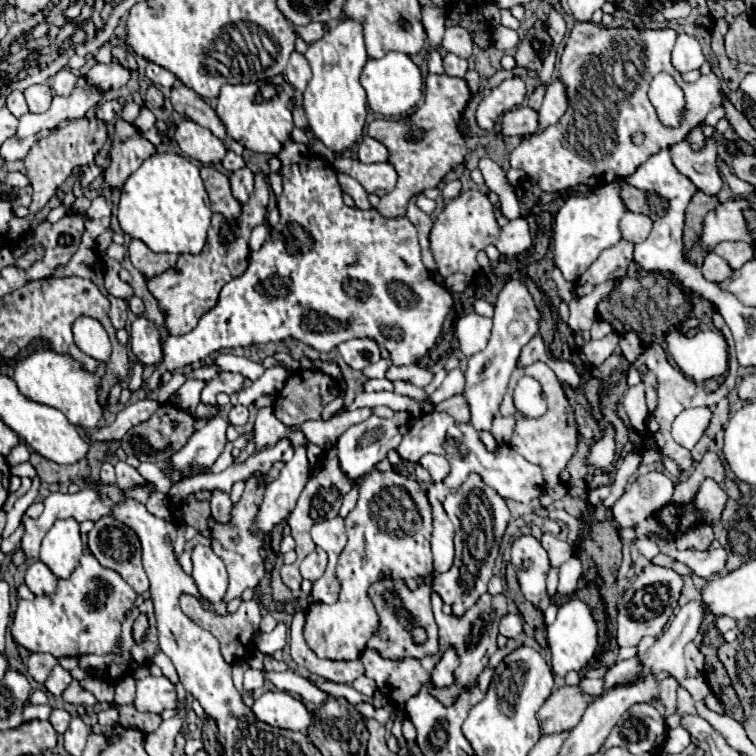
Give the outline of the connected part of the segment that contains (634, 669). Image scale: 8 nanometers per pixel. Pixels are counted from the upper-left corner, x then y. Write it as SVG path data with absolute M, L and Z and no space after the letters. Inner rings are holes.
M635 658L619 660L615 666L609 668L609 672L605 676L605 692L607 692L607 688L611 688L611 684L635 680L635 676L639 676L639 672L643 672L643 668L639 668L639 660L635 660Z

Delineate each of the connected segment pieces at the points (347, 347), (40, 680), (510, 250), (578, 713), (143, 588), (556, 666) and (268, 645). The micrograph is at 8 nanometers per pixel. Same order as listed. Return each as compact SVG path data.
M353 338L353 340L347 340L347 342L339 344L339 352L341 352L343 360L353 370L363 370L369 364L379 362L379 358L381 358L381 348L371 338Z
M31 654L27 668L37 684L45 684L51 670L57 666L57 658L51 654Z
M523 218L511 220L507 226L501 228L501 236L497 240L497 250L503 256L517 256L531 248L531 236L527 222Z
M579 684L555 690L537 712L537 720L541 724L543 734L575 728L575 724L579 724L583 712L591 702L593 696L583 692Z
M113 516L99 518L93 526L93 530L89 532L89 550L105 568L119 572L137 594L143 594L149 590L149 580L147 580L143 564L141 564L141 544L139 544L135 532L125 528L123 522L119 522Z
M575 596L561 604L555 622L547 626L547 642L551 650L551 668L557 676L565 676L571 670L581 670L593 658L597 648L597 624L591 616L589 604Z
M277 624L277 628L271 632L271 634L263 634L261 636L261 642L259 642L259 650L263 652L263 654L273 654L275 650L283 650L283 646L287 644L287 628L285 628L285 624Z

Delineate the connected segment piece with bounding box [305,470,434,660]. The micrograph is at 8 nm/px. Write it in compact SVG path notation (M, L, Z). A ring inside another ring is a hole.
M373 470L359 482L357 506L345 518L347 546L339 556L337 578L341 580L341 596L331 606L311 604L305 618L305 642L319 656L329 660L357 660L367 640L371 638L377 614L369 608L367 586L387 576L402 579L412 590L423 576L433 576L431 538L431 508L425 492L415 480L397 472ZM381 522L381 526L379 526Z

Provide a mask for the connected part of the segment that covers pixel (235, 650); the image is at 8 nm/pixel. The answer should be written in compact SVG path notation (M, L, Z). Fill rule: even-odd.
M181 596L181 610L193 622L217 636L225 662L233 664L249 656L251 652L251 634L257 630L257 610L255 600L241 602L239 610L233 614L217 614L201 606L201 600L193 596Z

